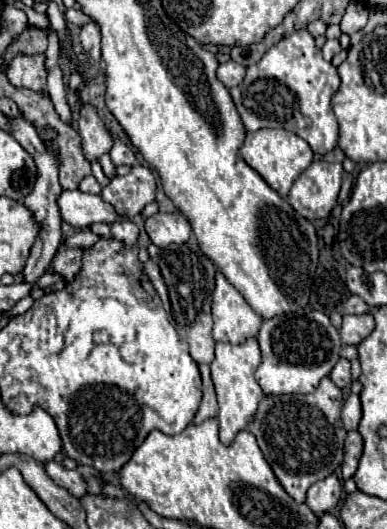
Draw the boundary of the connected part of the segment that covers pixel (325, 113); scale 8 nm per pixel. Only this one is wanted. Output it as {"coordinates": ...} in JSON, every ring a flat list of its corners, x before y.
{"coordinates":[[297,29,293,35,283,37,277,45,273,45,259,63,247,67,245,79,235,87,229,89,233,103,241,115,241,121,245,125,245,131,257,131,263,127,281,127,287,131,293,131,301,139,305,139,313,151,319,151,319,155,333,151,339,137,339,125,331,109,331,97,339,89,339,75,337,69,327,63,321,57,321,51,315,47,313,35,307,29]]}

